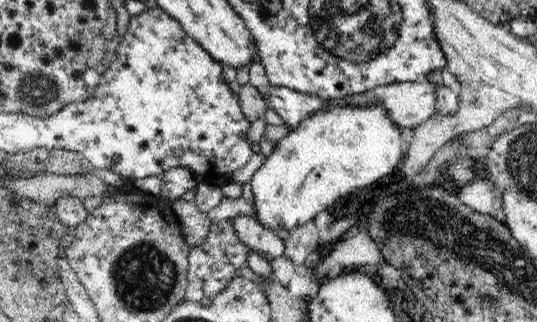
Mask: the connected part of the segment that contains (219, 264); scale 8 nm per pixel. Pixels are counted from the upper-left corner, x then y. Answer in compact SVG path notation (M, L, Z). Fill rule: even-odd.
M232 220L211 223L211 231L207 241L201 246L191 249L189 254L187 300L200 303L204 298L214 298L224 292L228 285L240 276L238 272L249 266L249 258L253 248L242 242Z

